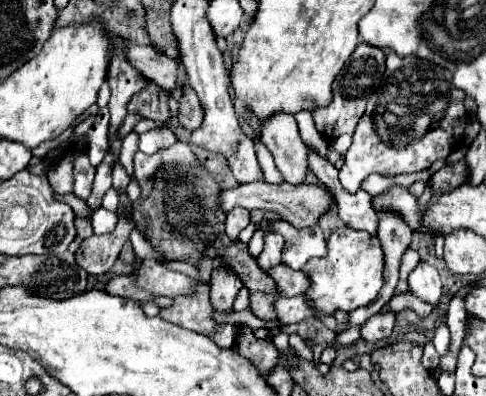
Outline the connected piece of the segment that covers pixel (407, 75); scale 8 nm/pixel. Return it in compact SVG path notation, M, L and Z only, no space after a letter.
M389 52L383 84L369 98L367 110L355 128L351 148L345 154L347 160L339 170L341 186L347 192L357 192L361 188L361 182L373 172L381 176L419 172L423 168L429 168L433 162L447 158L447 154L457 148L459 140L463 140L463 128L467 124L463 100L465 94L451 84L451 74L445 68L441 70L437 64L423 58L413 58L413 56L399 58L395 52Z

